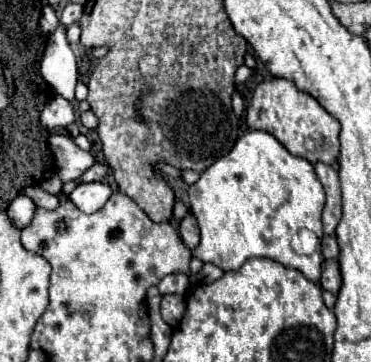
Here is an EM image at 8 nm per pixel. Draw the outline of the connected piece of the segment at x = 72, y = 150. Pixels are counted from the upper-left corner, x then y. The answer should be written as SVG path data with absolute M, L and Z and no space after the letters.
M51 133L49 139L49 149L55 157L55 165L57 165L57 175L63 183L75 181L83 171L87 171L87 167L91 167L95 163L93 155L89 151L79 149L71 137L61 135L61 133Z

